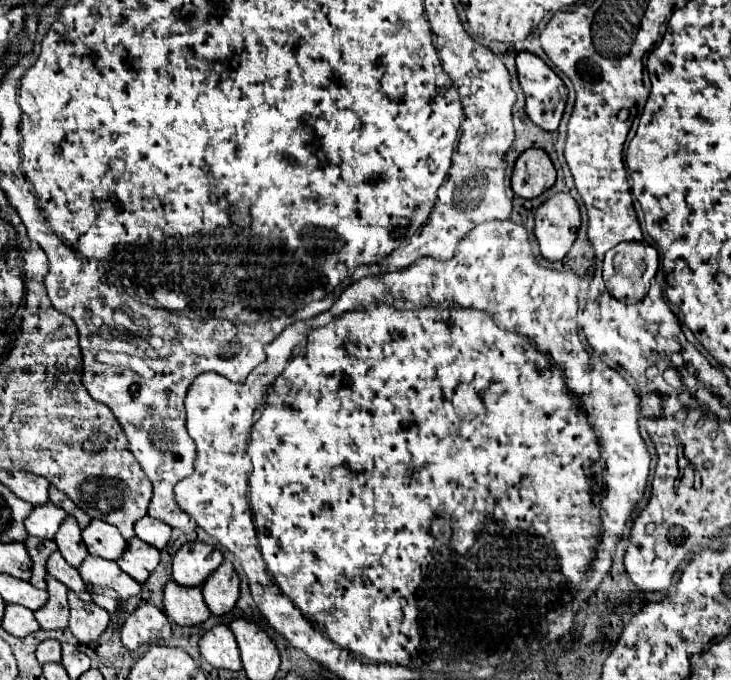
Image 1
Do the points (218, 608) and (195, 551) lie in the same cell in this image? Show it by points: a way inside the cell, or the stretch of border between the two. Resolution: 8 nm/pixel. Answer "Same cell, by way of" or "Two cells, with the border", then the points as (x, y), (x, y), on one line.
Two cells, with the border (202, 587), (205, 583), (205, 580), (210, 579), (212, 575), (217, 571), (217, 568), (220, 568), (221, 564), (226, 559)

